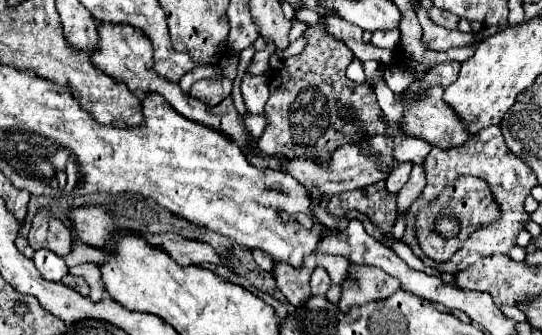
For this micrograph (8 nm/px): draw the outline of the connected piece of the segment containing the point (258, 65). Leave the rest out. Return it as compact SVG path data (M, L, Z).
M265 40L265 48L255 52L247 72L251 72L251 74L263 74L269 68L269 58L271 58L273 50L275 50L275 46L271 46L271 40Z

